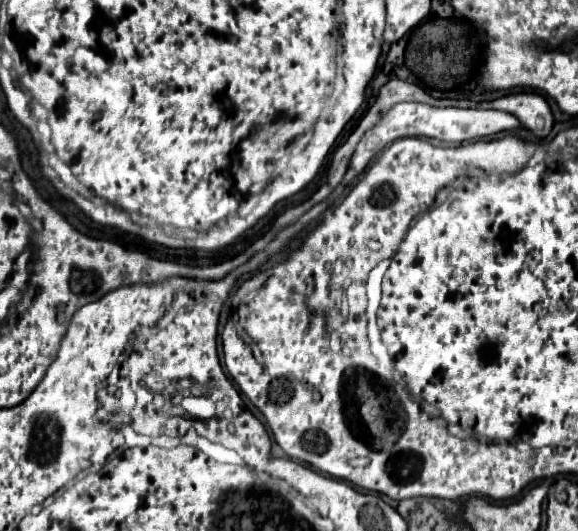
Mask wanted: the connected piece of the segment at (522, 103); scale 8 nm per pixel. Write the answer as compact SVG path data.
M523 92L523 94L507 94L493 102L465 102L465 108L493 108L503 110L513 116L517 116L525 128L529 128L537 138L547 138L553 128L553 116L549 110L549 104L543 96L535 92Z

